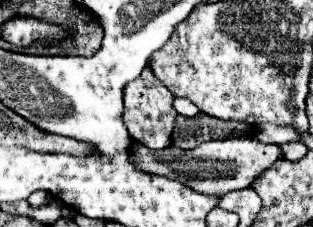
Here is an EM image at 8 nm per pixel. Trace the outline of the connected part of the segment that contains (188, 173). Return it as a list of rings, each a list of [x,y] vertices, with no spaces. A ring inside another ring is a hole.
[[[226,138],[226,140],[214,140],[200,144],[194,150],[182,150],[178,146],[168,146],[162,150],[150,150],[146,144],[132,140],[132,152],[130,160],[132,164],[150,174],[160,174],[170,180],[188,184],[192,190],[200,194],[226,194],[232,190],[248,188],[258,176],[258,172],[264,172],[274,164],[274,160],[282,158],[282,152],[274,144],[264,144],[256,138]]]

